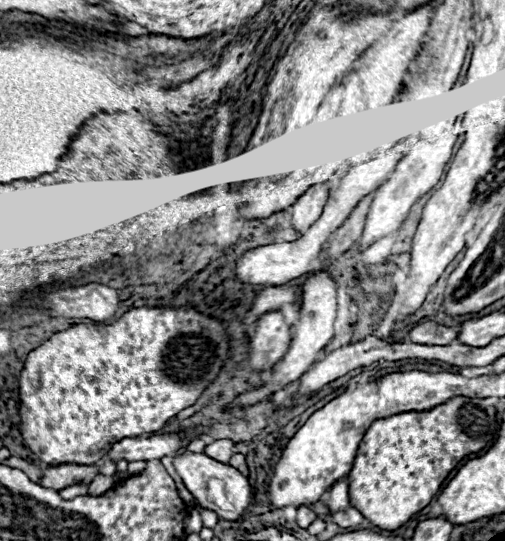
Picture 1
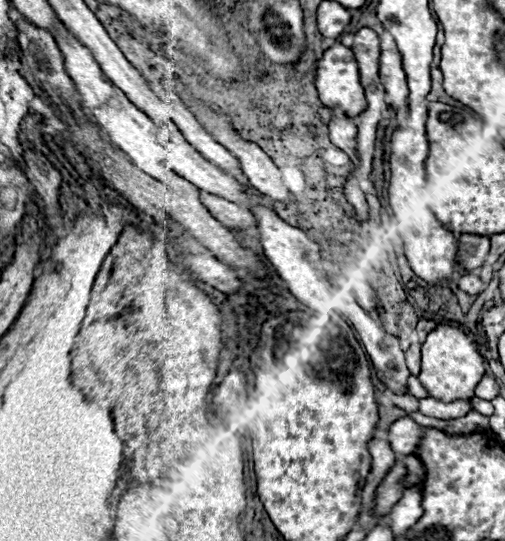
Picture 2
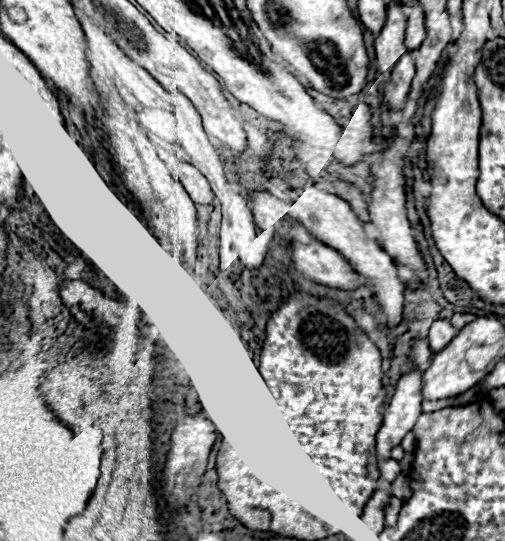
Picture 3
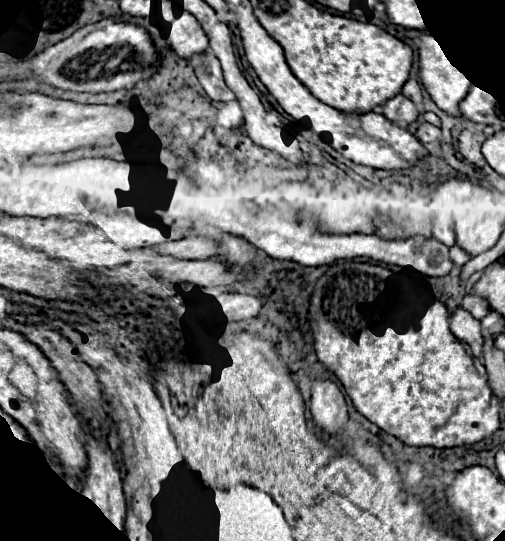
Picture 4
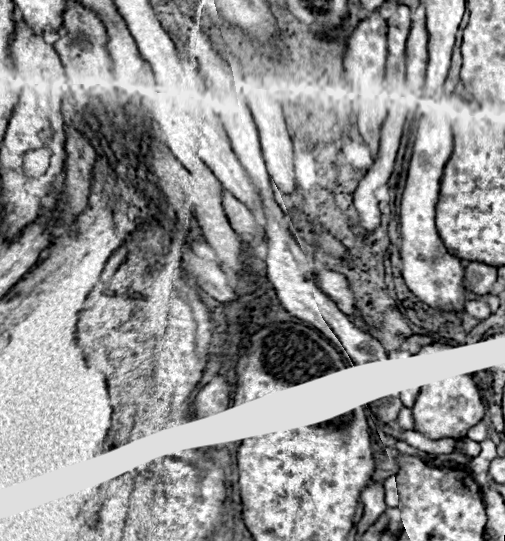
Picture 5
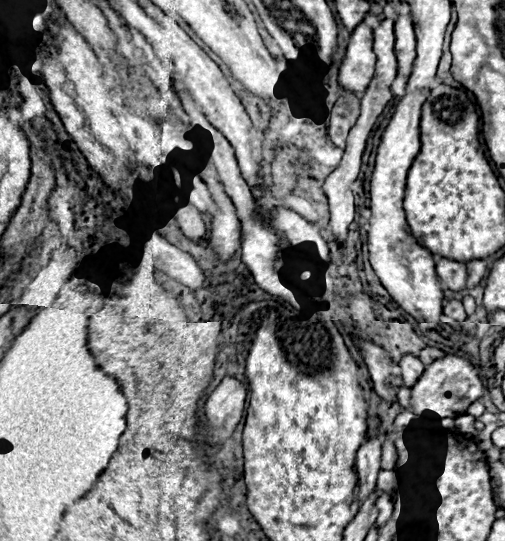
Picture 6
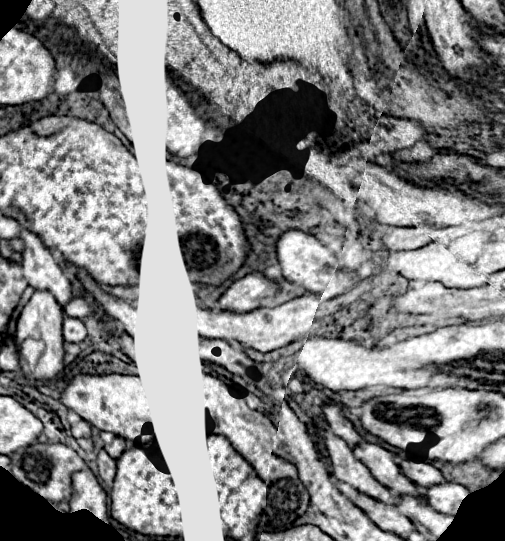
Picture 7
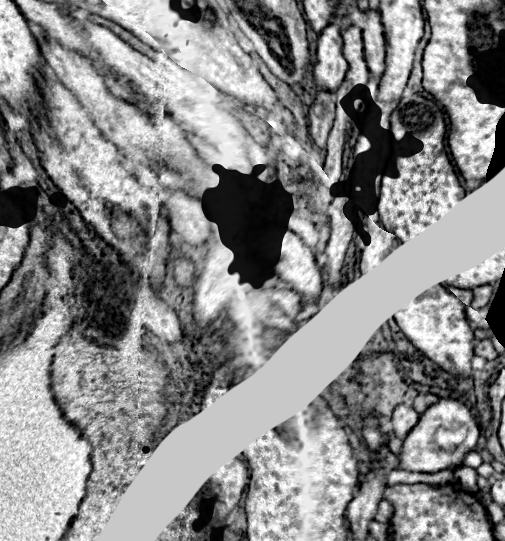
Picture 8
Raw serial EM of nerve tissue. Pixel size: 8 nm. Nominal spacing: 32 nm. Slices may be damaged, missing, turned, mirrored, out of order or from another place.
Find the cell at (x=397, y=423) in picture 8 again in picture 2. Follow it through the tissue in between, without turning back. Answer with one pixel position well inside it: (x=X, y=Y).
(x=413, y=358)

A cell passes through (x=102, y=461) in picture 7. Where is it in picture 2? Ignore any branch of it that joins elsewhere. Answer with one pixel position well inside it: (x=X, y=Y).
(x=500, y=243)

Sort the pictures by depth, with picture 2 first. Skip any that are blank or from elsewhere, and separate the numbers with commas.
2, 5, 4, 6, 8, 1, 3, 7

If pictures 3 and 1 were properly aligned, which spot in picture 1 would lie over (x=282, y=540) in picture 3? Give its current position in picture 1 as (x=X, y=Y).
(x=16, y=411)

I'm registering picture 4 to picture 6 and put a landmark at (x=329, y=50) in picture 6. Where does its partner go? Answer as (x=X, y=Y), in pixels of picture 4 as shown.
(x=153, y=43)

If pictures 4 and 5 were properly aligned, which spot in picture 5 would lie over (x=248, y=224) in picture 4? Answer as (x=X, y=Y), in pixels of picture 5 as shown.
(x=279, y=242)

